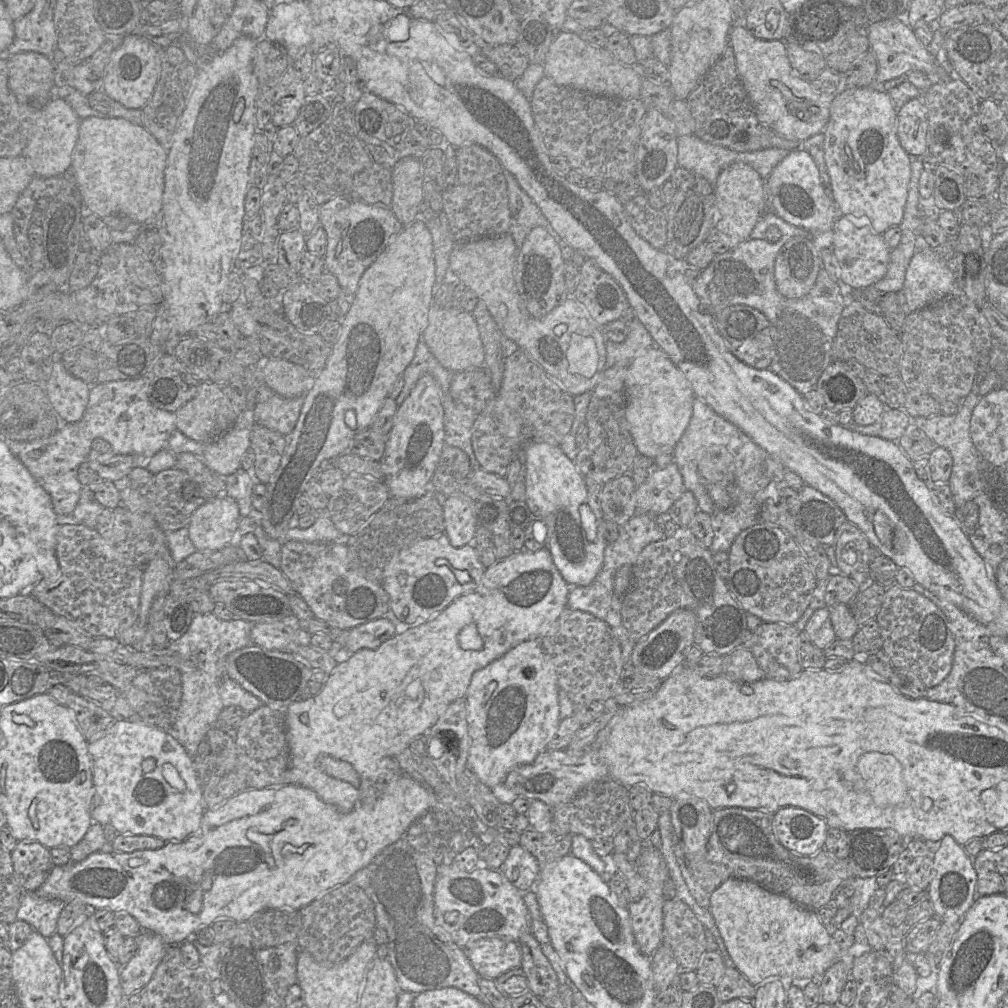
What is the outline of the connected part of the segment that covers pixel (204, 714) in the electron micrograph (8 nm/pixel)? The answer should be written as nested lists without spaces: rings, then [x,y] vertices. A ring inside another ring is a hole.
[[[213,612],[194,614],[186,633],[177,641],[171,642],[167,649],[177,652],[182,657],[183,695],[176,714],[174,727],[166,731],[173,736],[191,756],[197,755],[199,743],[206,739],[207,732],[217,727],[224,733],[236,737],[236,729],[218,723],[218,717],[228,706],[238,706],[250,713],[263,705],[256,696],[244,690],[239,684],[226,676],[217,674],[217,663],[225,660],[232,652],[250,646],[251,630],[254,624],[241,619],[223,621]]]

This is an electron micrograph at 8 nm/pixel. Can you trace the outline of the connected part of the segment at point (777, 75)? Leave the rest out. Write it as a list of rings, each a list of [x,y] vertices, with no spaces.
[[[734,25],[729,33],[729,45],[750,104],[763,125],[787,139],[800,142],[824,131],[835,95],[815,91],[809,81],[794,72],[784,41],[759,39],[743,25]]]

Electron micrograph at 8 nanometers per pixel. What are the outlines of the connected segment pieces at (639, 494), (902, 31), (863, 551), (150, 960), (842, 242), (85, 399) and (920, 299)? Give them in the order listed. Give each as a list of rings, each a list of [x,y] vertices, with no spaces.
[[[673,462],[657,469],[635,491],[635,514],[665,514],[686,491],[678,466]]]
[[[893,17],[876,22],[869,26],[866,31],[870,43],[870,50],[874,53],[878,70],[876,82],[884,82],[907,75],[912,71],[921,71],[927,74],[934,82],[940,82],[946,78],[951,78],[939,65],[937,59],[929,51],[928,47],[921,44],[915,35],[914,28],[906,26],[900,19]]]
[[[844,522],[837,531],[834,543],[835,571],[850,576],[858,571],[866,571],[871,564],[870,543],[854,524]]]
[[[145,930],[135,939],[137,950],[134,956],[120,968],[122,992],[126,998],[150,982],[167,946],[159,936]]]
[[[843,214],[834,225],[834,254],[840,267],[841,280],[849,287],[862,289],[880,281],[887,273],[891,249],[886,245],[883,235],[870,227],[859,227]]]
[[[61,360],[53,365],[46,380],[46,392],[52,407],[67,422],[80,421],[88,406],[91,386],[70,374]]]
[[[918,249],[906,271],[903,293],[906,313],[921,310],[937,300],[951,296],[955,288],[955,277],[948,265],[940,260],[934,249]]]

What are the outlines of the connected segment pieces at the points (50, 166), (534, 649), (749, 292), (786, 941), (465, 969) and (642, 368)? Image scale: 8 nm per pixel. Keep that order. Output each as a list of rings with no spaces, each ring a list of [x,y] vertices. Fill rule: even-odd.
[[[52,98],[36,112],[30,136],[22,155],[34,170],[35,176],[63,176],[69,171],[78,139],[81,119],[73,108],[61,98]]]
[[[539,640],[521,642],[473,673],[465,695],[470,737],[467,766],[484,785],[492,789],[504,784],[513,768],[532,763],[547,749],[561,720],[558,692],[554,665]]]
[[[772,211],[765,212],[753,228],[750,238],[723,254],[716,254],[692,288],[711,313],[737,304],[762,312],[772,328],[774,342],[774,358],[769,369],[803,396],[815,388],[822,372],[834,360],[834,343],[845,298],[838,284],[830,279],[823,267],[806,295],[789,299],[780,294],[774,277],[775,259],[783,245],[795,236],[812,238],[807,229],[786,222]],[[771,226],[781,231],[781,237],[775,243],[766,240],[766,230]]]
[[[729,879],[723,882],[710,894],[709,910],[735,967],[755,987],[772,981],[780,981],[788,987],[793,983],[811,981],[823,975],[842,955],[831,936],[832,929],[823,926],[817,910],[804,907],[788,896],[775,893],[753,881]]]
[[[401,837],[396,842],[390,844],[384,848],[367,866],[357,871],[350,879],[349,882],[360,887],[366,895],[372,900],[375,908],[376,915],[376,925],[382,927],[387,934],[387,949],[388,949],[388,961],[391,963],[393,969],[395,970],[397,983],[401,992],[411,992],[413,994],[418,994],[428,990],[436,990],[445,987],[455,987],[458,988],[473,997],[477,998],[479,1001],[488,1006],[488,1003],[483,995],[479,984],[478,979],[479,975],[473,968],[471,962],[469,961],[466,952],[464,949],[460,948],[450,936],[437,924],[437,921],[434,916],[434,887],[438,875],[438,865],[427,855],[416,851],[413,847],[409,845],[405,837]]]
[[[656,345],[632,360],[625,378],[625,416],[639,454],[655,458],[674,449],[687,429],[695,394],[690,382]]]

